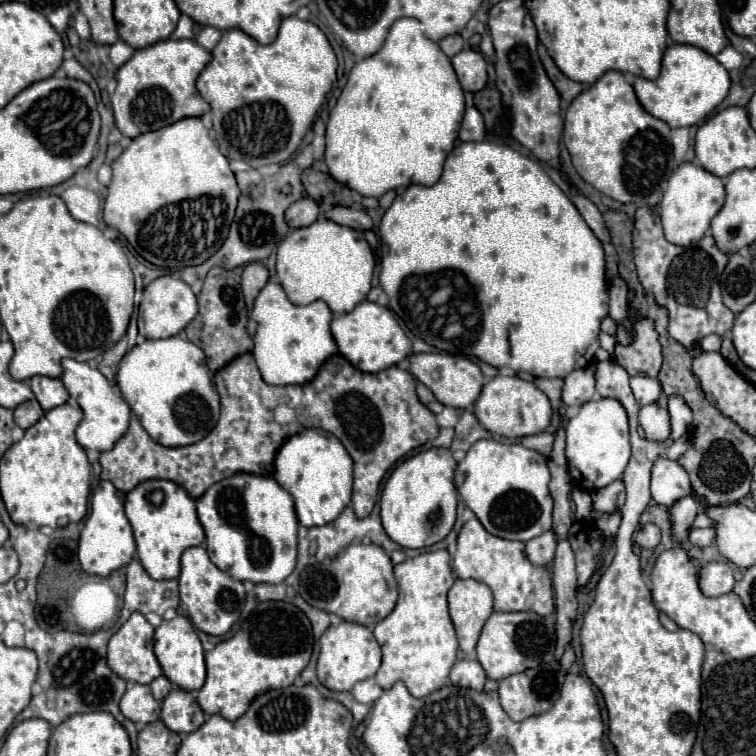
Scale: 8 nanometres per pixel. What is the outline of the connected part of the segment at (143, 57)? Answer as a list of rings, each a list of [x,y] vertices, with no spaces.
[[[165,39],[137,49],[117,71],[117,89],[111,95],[115,125],[125,137],[167,127],[183,117],[201,117],[209,111],[207,101],[195,89],[195,79],[211,61],[211,53],[193,39]]]

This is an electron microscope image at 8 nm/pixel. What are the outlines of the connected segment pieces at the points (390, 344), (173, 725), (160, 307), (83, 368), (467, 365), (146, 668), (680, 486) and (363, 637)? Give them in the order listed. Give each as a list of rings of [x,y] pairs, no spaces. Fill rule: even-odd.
[[[361,301],[351,313],[333,317],[331,333],[335,337],[339,353],[365,373],[379,373],[411,355],[411,341],[407,339],[391,311],[373,301]]]
[[[173,689],[163,699],[161,719],[175,733],[191,733],[203,725],[205,713],[189,691]]]
[[[177,273],[165,275],[151,281],[143,289],[143,301],[139,305],[139,315],[143,317],[141,335],[145,339],[173,337],[179,331],[183,331],[185,325],[197,315],[197,297],[193,295],[191,287],[185,281],[181,281]]]
[[[99,357],[89,362],[63,359],[61,361],[61,365],[63,365],[61,381],[63,381],[65,389],[69,391],[69,395],[75,397],[77,403],[79,403],[79,407],[83,409],[83,419],[81,419],[81,423],[77,427],[77,443],[83,449],[107,451],[127,431],[131,409],[125,403],[125,399],[117,384],[111,385],[108,379],[105,379],[105,375],[99,371],[97,363],[99,363]]]
[[[413,353],[409,359],[411,359],[411,367],[409,367],[411,375],[423,385],[427,385],[443,405],[465,409],[473,405],[475,399],[479,397],[485,379],[481,375],[481,369],[467,357],[461,357],[461,355],[457,357],[457,355],[447,355],[447,353]],[[433,371],[439,373],[439,379],[433,379]]]
[[[133,613],[119,627],[119,631],[109,639],[107,665],[113,669],[113,673],[123,677],[125,681],[135,681],[135,683],[143,683],[143,685],[149,685],[155,677],[159,677],[161,665],[153,653],[153,633],[155,633],[155,629],[151,627],[151,623],[141,613]]]
[[[661,455],[653,465],[651,495],[659,505],[671,507],[675,501],[679,501],[679,497],[695,495],[695,491],[691,489],[687,471],[679,463],[669,461]]]
[[[341,621],[337,627],[329,627],[321,637],[321,653],[317,659],[317,677],[321,685],[331,691],[351,691],[355,683],[369,679],[381,665],[381,647],[369,627],[359,623]]]

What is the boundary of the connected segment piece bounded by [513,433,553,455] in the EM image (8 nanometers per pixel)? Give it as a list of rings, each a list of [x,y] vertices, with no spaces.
[[[539,433],[539,435],[515,439],[513,443],[521,443],[525,447],[529,447],[529,449],[539,451],[541,455],[549,455],[551,453],[551,445],[553,445],[553,433]]]

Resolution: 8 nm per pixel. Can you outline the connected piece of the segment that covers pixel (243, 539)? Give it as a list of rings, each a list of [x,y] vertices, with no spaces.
[[[237,473],[209,487],[197,499],[209,559],[237,581],[283,583],[295,569],[297,515],[293,497],[273,479]]]

